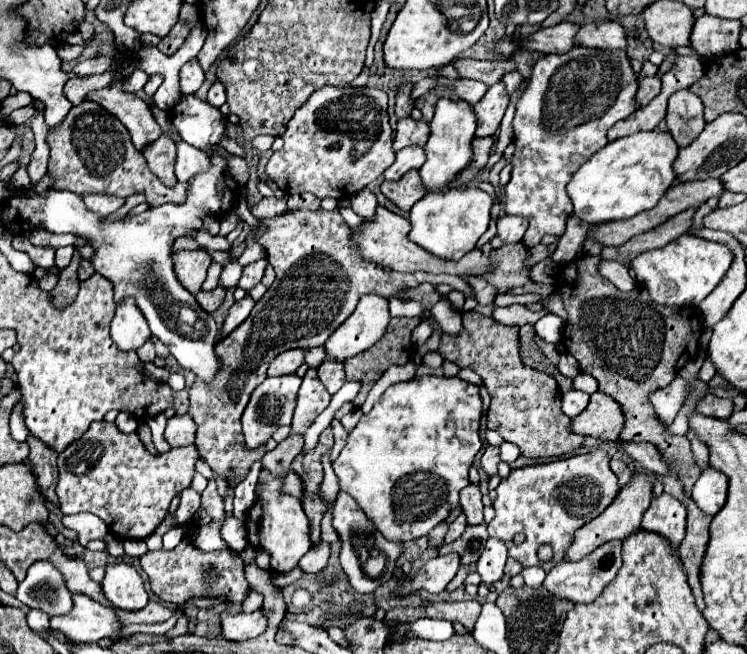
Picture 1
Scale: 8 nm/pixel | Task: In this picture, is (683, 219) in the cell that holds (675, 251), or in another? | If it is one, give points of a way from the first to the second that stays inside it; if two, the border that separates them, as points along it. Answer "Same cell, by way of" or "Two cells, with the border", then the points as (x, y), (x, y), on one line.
Two cells, with the border (627, 265), (630, 262), (630, 258), (636, 257), (645, 251), (665, 247), (671, 241), (675, 241), (681, 235), (689, 232)

